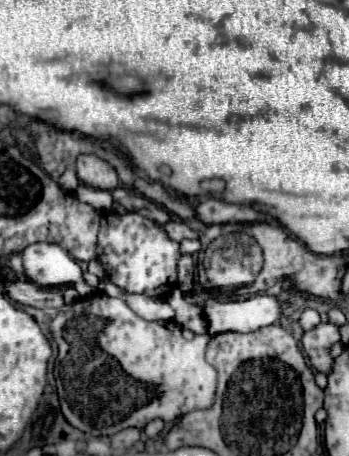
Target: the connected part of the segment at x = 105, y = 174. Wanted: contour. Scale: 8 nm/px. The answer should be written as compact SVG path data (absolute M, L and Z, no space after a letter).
M92 154L78 156L76 174L86 186L92 186L92 188L114 190L118 186L116 170L110 164L106 164L104 160L100 160L98 156L92 156Z

